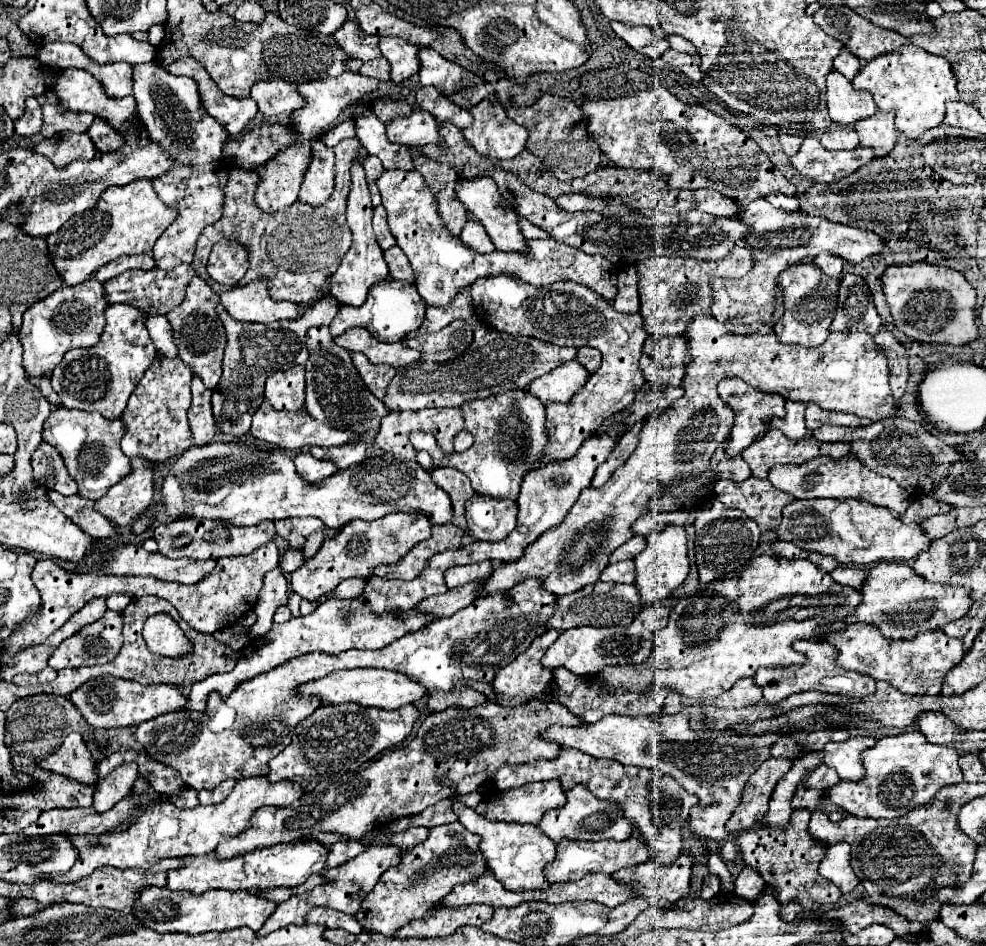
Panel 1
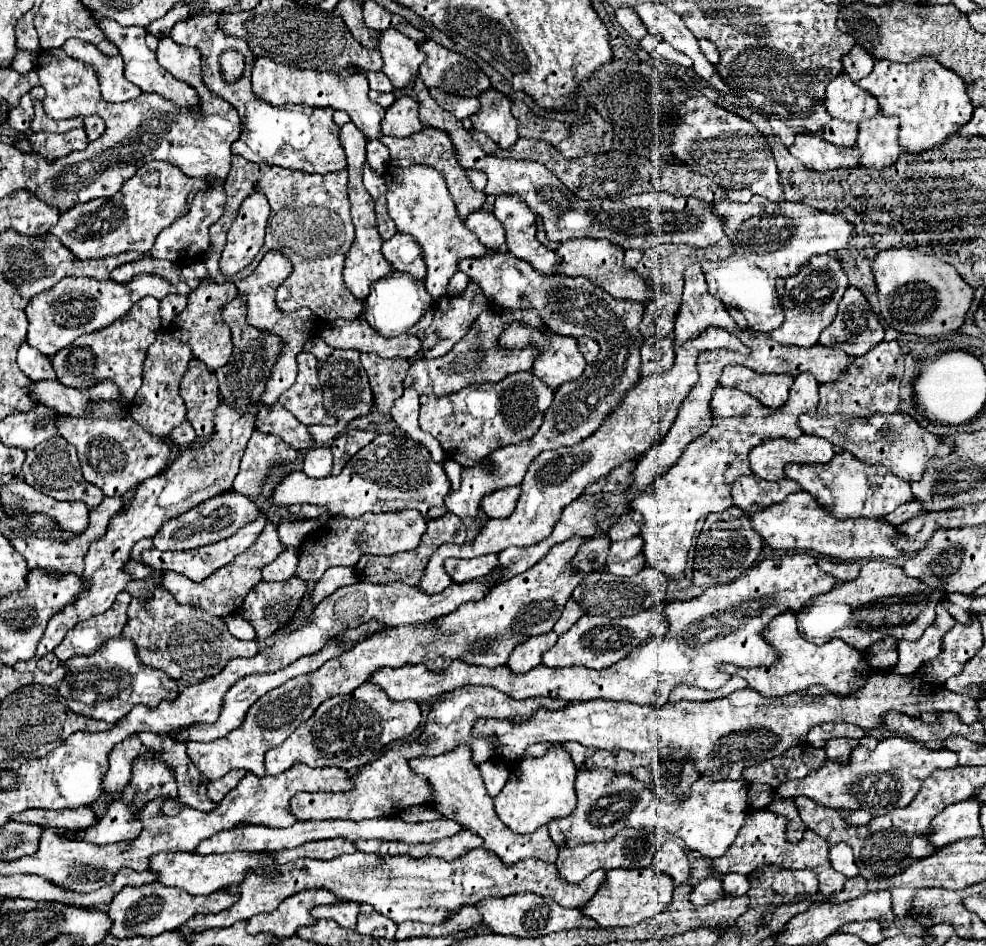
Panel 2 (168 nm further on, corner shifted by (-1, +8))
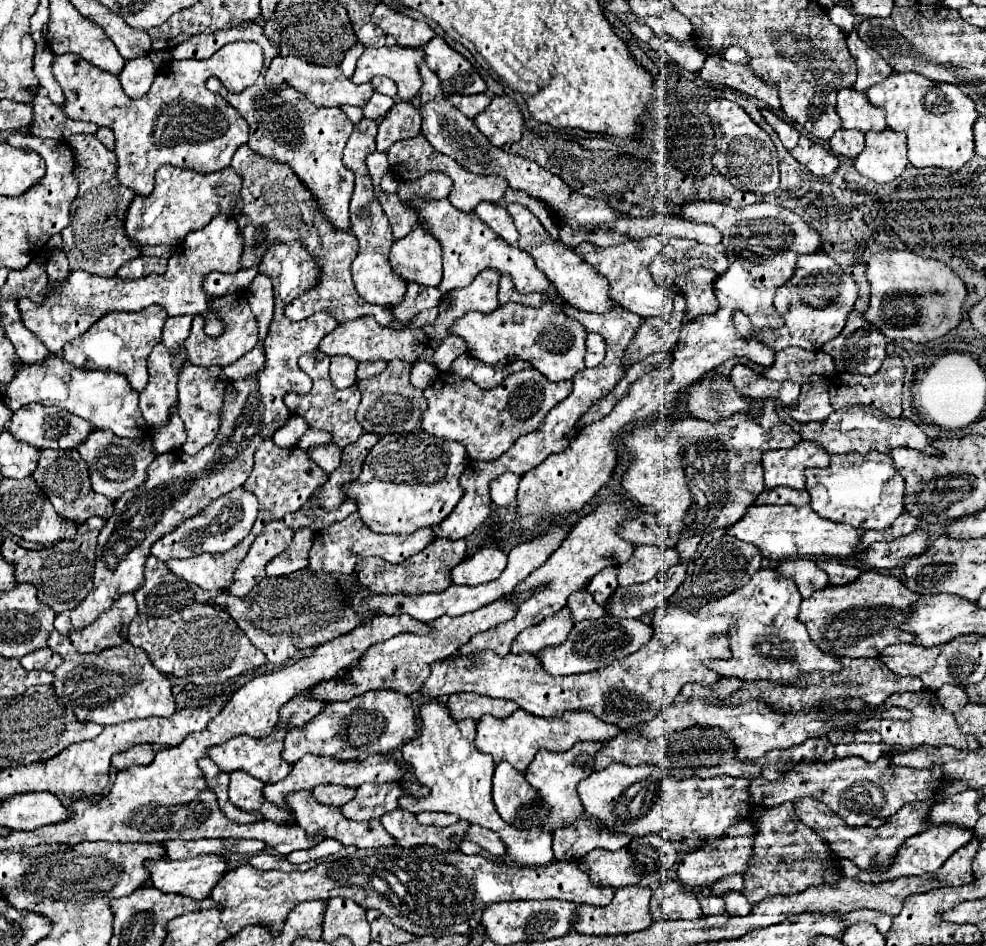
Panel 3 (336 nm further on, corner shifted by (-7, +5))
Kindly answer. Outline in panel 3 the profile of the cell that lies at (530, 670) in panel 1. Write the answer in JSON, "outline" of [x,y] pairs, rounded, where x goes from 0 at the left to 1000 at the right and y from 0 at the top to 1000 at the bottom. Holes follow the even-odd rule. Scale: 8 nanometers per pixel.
{"outline":[[[572,643],[568,649],[554,653],[552,658],[533,664],[525,670],[521,683],[519,683],[519,691],[548,691],[554,685],[560,683],[568,683],[574,679],[576,670],[580,666],[580,655],[576,649],[576,643]]]}

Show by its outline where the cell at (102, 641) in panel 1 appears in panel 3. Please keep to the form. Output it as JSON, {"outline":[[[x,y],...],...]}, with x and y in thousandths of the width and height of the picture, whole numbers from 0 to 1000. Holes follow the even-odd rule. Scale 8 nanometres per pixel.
{"outline":[[[126,628],[122,630],[114,645],[105,647],[99,651],[97,658],[93,658],[91,662],[87,662],[81,668],[73,668],[71,677],[73,683],[77,687],[81,687],[81,691],[99,691],[105,685],[112,683],[122,683],[124,679],[128,679],[128,668],[130,668],[130,660],[134,658],[138,645],[136,638],[136,630],[134,628]]]}

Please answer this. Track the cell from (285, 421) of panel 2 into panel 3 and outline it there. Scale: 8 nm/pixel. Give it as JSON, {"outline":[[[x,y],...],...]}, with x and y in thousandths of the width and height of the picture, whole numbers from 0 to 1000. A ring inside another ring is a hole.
{"outline":[[[296,438],[294,442],[292,442],[292,446],[288,446],[288,450],[284,450],[284,455],[280,455],[280,459],[276,461],[276,465],[278,465],[278,469],[282,469],[282,471],[300,471],[302,469],[302,465],[310,459],[314,455],[314,450],[312,450],[312,446],[308,446],[308,442],[304,442],[304,440],[300,440],[300,438]]]}

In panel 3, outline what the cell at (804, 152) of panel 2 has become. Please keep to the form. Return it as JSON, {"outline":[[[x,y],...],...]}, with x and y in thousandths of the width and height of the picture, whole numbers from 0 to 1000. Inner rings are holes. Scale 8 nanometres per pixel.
{"outline":[[[811,144],[809,154],[801,163],[828,186],[840,186],[852,173],[850,165],[846,165],[842,159],[836,159],[834,152],[824,150],[819,144]]]}

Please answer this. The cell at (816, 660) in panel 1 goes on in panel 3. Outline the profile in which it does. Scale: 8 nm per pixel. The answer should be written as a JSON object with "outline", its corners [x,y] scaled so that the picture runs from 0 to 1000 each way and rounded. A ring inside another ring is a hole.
{"outline":[[[771,603],[763,609],[763,615],[757,617],[755,622],[730,632],[730,634],[720,634],[716,641],[710,641],[708,645],[712,645],[712,651],[724,651],[724,649],[744,649],[748,651],[751,658],[746,658],[740,666],[740,685],[742,685],[742,696],[740,698],[724,698],[724,708],[730,715],[746,715],[755,721],[785,721],[785,723],[793,723],[793,725],[801,725],[805,723],[811,715],[815,712],[824,712],[824,710],[852,710],[852,698],[836,687],[832,687],[819,672],[819,668],[815,668],[815,660],[807,653],[811,647],[811,636],[813,630],[807,622],[807,617],[801,611],[795,611],[791,607],[787,607],[785,603]]]}

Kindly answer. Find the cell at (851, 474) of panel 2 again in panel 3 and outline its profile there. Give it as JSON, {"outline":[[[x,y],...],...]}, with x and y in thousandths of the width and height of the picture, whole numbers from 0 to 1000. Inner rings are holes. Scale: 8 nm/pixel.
{"outline":[[[884,478],[872,486],[872,480],[848,480],[842,486],[840,495],[819,495],[817,497],[817,518],[822,520],[824,529],[822,535],[834,548],[846,552],[858,552],[872,560],[897,560],[905,556],[905,552],[917,541],[917,505],[909,499],[907,488],[901,480]]]}

